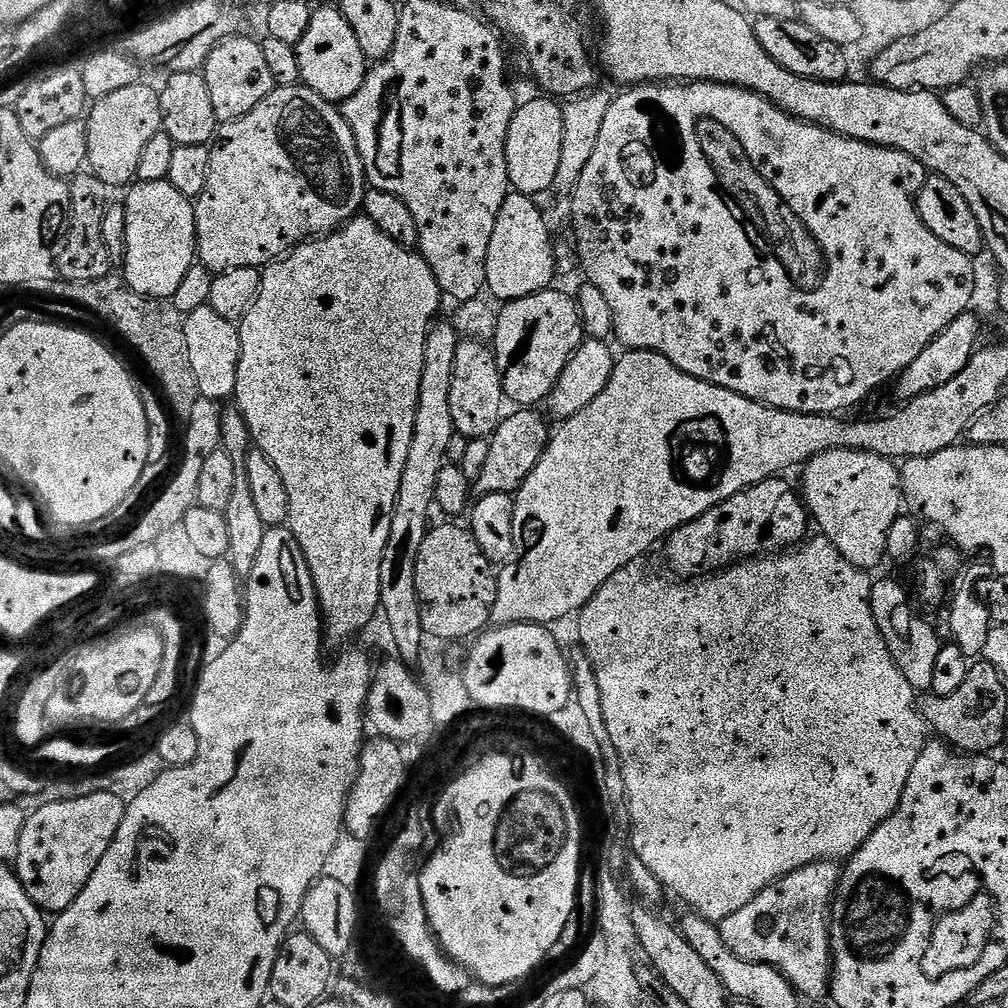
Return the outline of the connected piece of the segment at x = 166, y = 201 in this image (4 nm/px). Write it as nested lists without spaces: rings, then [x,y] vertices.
[[[168,179],[158,182],[136,182],[127,189],[127,192],[128,197],[123,197],[122,200],[126,214],[126,250],[124,251],[122,265],[122,279],[129,288],[132,288],[140,296],[150,296],[154,300],[168,300],[174,294],[174,290],[178,290],[178,285],[182,282],[182,277],[186,275],[186,270],[190,270],[198,260],[196,254],[196,210],[193,201],[186,199],[182,194],[178,194],[178,190],[174,190],[174,186]]]

